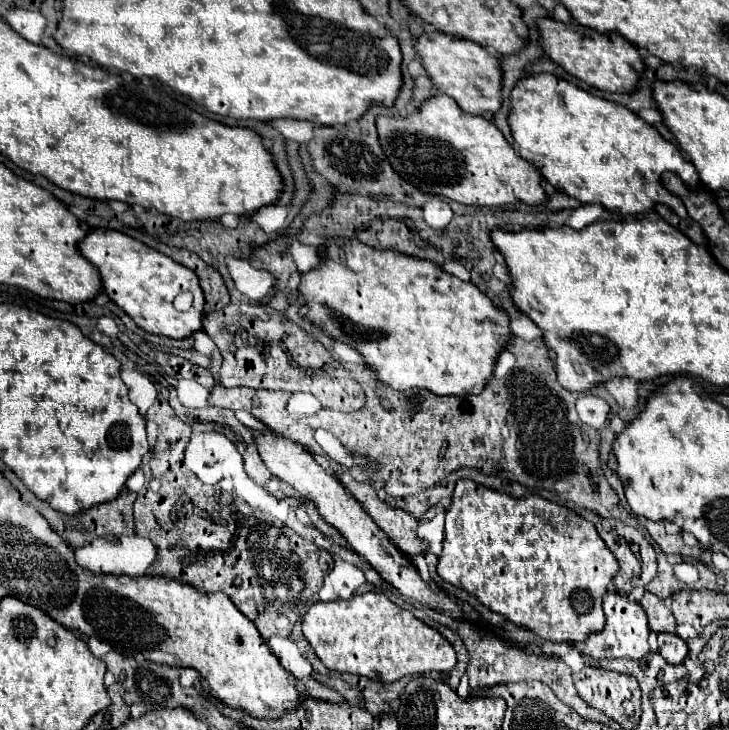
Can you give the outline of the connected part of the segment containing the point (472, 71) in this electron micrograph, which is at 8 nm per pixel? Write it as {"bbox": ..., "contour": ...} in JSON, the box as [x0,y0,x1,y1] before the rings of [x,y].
{"bbox":[416,32,502,114],"contour":[[[444,32],[422,34],[416,44],[416,52],[424,60],[424,68],[428,70],[432,82],[448,96],[452,96],[462,110],[470,114],[482,112],[498,112],[502,104],[502,66],[500,58],[492,56],[486,48],[476,42],[454,38]]]}

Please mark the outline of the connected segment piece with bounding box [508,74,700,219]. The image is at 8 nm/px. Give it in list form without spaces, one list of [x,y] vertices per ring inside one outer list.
[[[534,74],[534,76],[522,78],[516,84],[516,88],[512,90],[512,114],[510,114],[508,122],[512,128],[514,140],[520,148],[520,156],[528,158],[532,164],[536,164],[538,170],[542,172],[542,176],[552,186],[556,186],[560,192],[576,198],[578,202],[602,204],[604,208],[614,210],[624,216],[652,210],[654,204],[666,204],[680,218],[688,217],[682,200],[662,186],[662,174],[672,172],[686,186],[696,188],[700,184],[696,168],[692,166],[690,160],[684,158],[684,154],[672,142],[662,138],[654,126],[644,122],[632,110],[628,110],[616,102],[598,98],[558,76]]]

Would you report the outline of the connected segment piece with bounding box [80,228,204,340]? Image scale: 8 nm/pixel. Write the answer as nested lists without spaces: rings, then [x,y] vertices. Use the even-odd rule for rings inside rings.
[[[90,230],[86,238],[80,242],[80,252],[86,260],[90,260],[104,282],[106,294],[146,332],[168,336],[176,340],[184,340],[194,332],[202,330],[204,318],[204,292],[200,288],[198,276],[174,262],[170,256],[122,234],[118,230]],[[182,290],[190,290],[194,294],[194,304],[188,312],[178,312],[174,308],[174,296]]]

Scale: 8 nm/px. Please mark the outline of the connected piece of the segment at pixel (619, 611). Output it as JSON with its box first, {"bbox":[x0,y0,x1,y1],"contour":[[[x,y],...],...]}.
{"bbox":[572,590,650,660],"contour":[[[608,590],[604,594],[604,608],[606,608],[606,626],[600,632],[590,634],[584,642],[574,642],[572,646],[578,648],[582,654],[600,660],[600,658],[630,658],[640,660],[650,652],[648,646],[648,618],[644,608],[638,602],[630,602],[622,594],[616,594],[616,590]]]}

